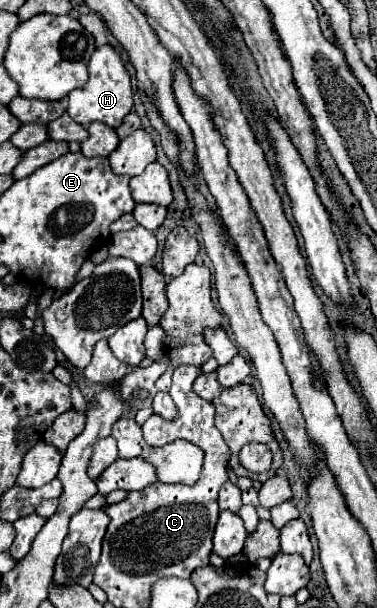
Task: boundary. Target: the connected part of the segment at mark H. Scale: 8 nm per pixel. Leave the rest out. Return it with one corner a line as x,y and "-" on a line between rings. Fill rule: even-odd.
111,45
95,49
93,57
89,59
89,81
81,89
69,93
69,107
67,107
69,115
83,127
91,125
93,121
101,121
109,127
119,127
123,117
131,111
131,107
133,107
131,77
129,71
125,69
121,55

